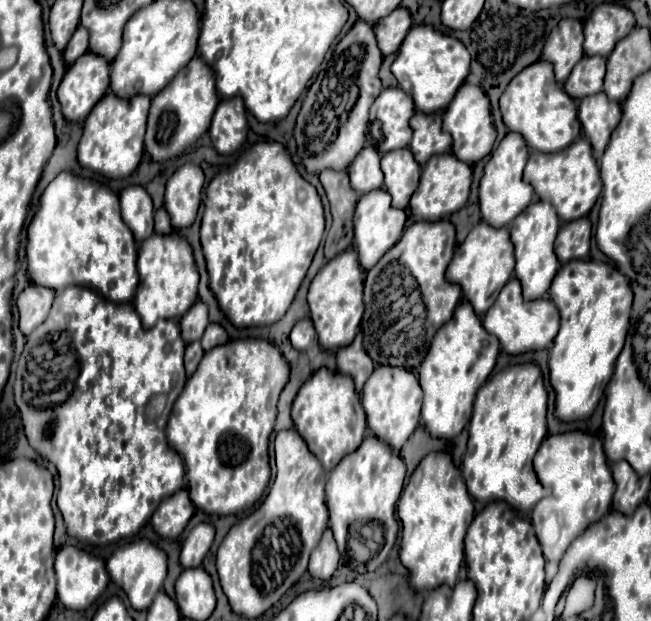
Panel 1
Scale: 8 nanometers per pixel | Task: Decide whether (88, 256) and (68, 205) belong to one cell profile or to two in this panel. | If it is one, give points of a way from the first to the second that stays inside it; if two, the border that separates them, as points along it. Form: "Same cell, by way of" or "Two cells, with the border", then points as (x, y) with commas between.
Same cell, by way of (74, 228)

